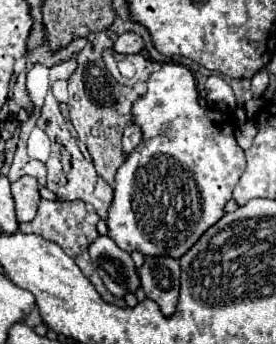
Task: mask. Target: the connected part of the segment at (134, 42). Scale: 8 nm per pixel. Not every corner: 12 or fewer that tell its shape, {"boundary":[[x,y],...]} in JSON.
{"boundary":[[125,32],[115,40],[119,54],[139,54],[143,38]]}

